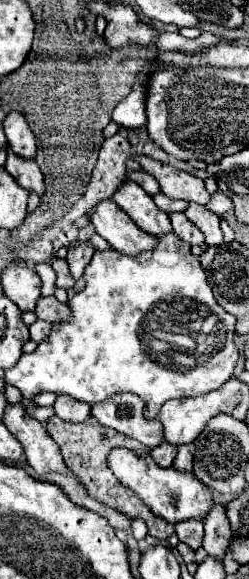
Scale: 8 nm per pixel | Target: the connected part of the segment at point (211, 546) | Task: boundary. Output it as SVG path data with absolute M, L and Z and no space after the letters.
M216 504L204 518L204 544L202 548L208 556L216 560L224 560L224 554L230 546L230 522L226 518L226 508Z

